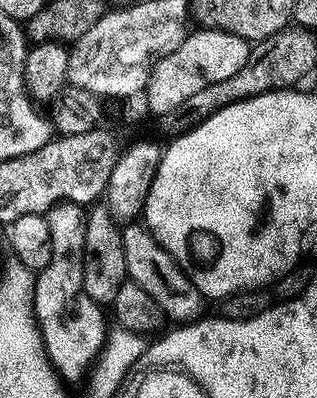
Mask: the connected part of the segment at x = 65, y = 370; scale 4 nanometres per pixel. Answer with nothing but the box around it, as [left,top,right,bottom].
[32,204,110,381]

